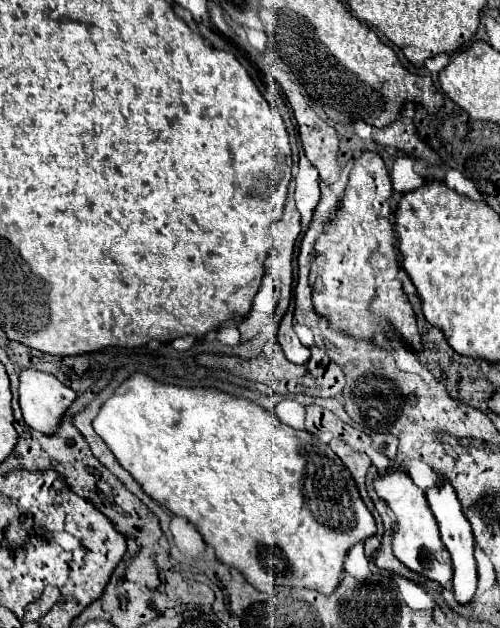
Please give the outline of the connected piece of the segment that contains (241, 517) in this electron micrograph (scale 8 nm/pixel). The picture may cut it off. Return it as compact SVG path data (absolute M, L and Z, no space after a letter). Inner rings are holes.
M135 371L101 405L93 429L151 499L189 519L215 549L217 559L241 569L259 591L271 591L273 585L333 591L343 573L345 553L377 529L343 461L333 451L323 451L321 441L309 431L281 423L245 397L209 387L169 385Z

